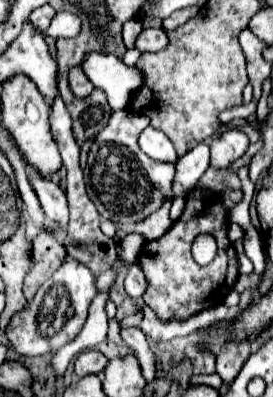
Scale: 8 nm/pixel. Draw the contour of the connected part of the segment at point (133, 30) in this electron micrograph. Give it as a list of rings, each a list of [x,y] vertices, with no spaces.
[[[132,18],[132,20],[124,22],[122,36],[124,36],[124,44],[126,44],[128,48],[130,48],[130,46],[134,46],[134,40],[136,40],[136,36],[140,34],[140,30],[142,30],[142,22],[140,22],[140,20]]]

